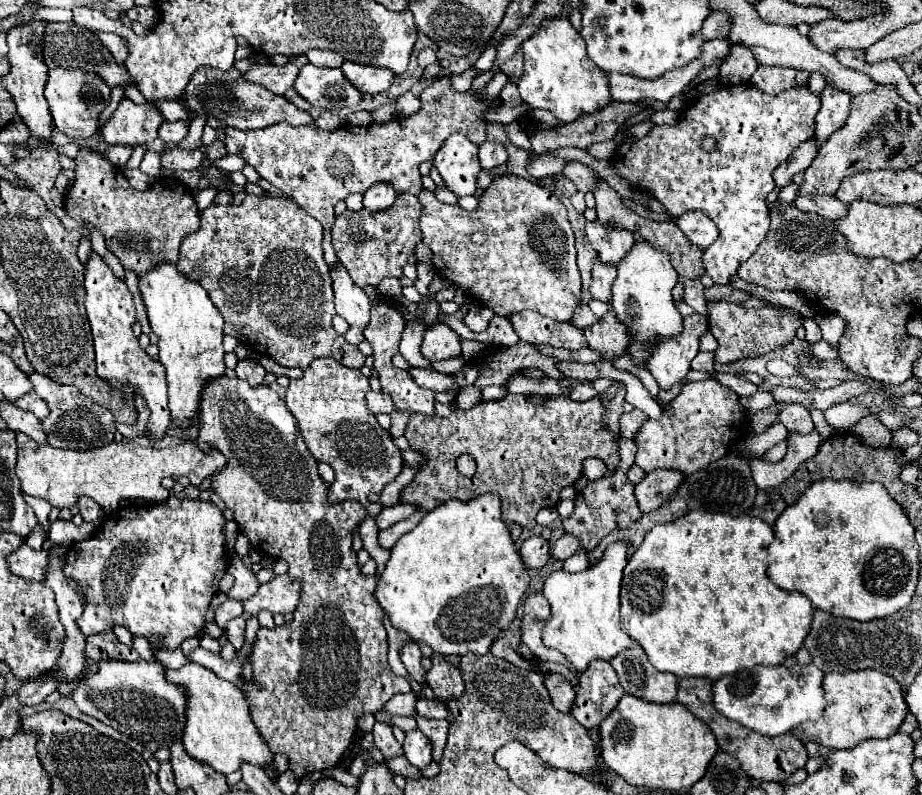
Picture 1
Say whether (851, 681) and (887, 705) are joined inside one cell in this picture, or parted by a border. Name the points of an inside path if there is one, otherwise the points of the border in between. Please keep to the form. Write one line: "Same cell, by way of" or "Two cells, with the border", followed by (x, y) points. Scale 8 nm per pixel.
Same cell, by way of (887, 698)

